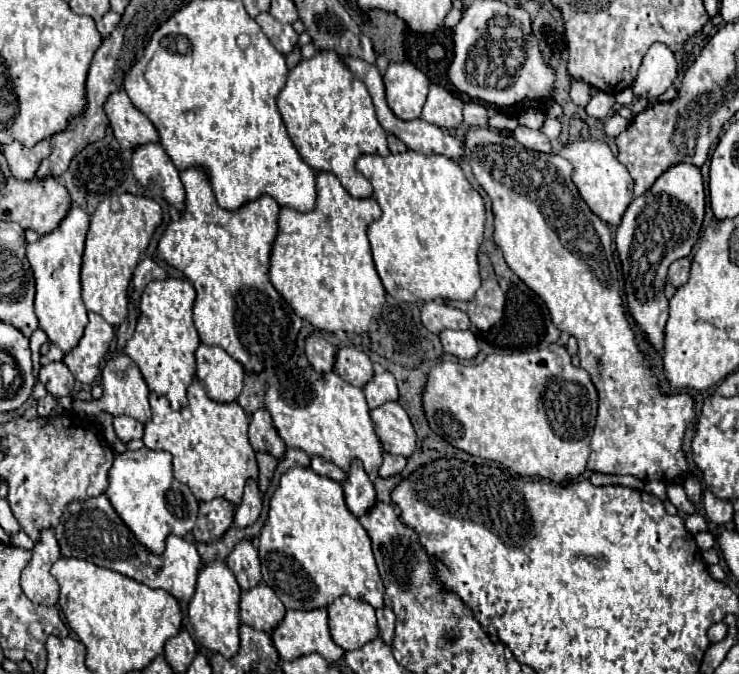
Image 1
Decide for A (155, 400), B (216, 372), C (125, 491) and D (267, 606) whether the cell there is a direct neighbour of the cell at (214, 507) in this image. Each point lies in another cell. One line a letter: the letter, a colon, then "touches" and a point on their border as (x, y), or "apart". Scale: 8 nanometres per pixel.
A: touches (217, 497)
B: apart
C: touches (196, 518)
D: apart

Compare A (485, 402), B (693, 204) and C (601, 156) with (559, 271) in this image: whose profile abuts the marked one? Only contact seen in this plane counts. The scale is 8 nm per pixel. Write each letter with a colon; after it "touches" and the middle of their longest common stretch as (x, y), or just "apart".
A: touches (596, 414)
B: touches (621, 280)
C: touches (580, 194)

